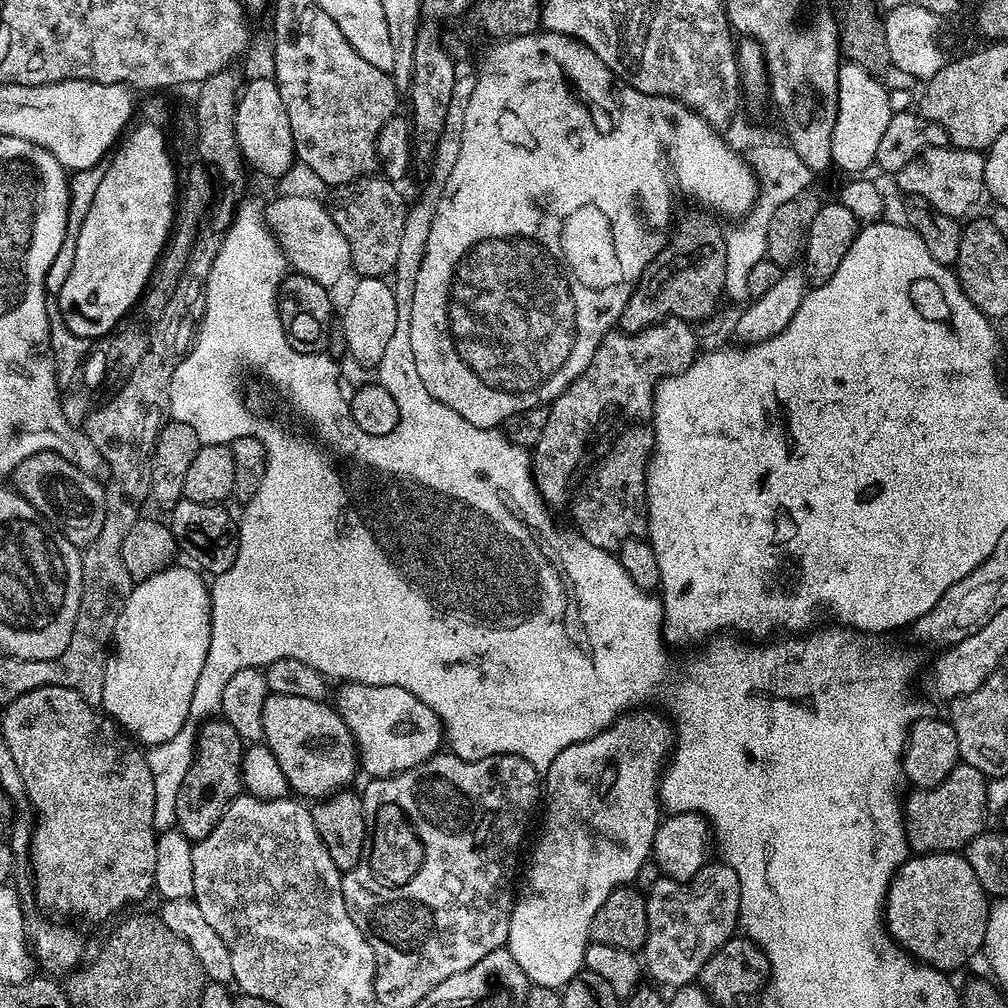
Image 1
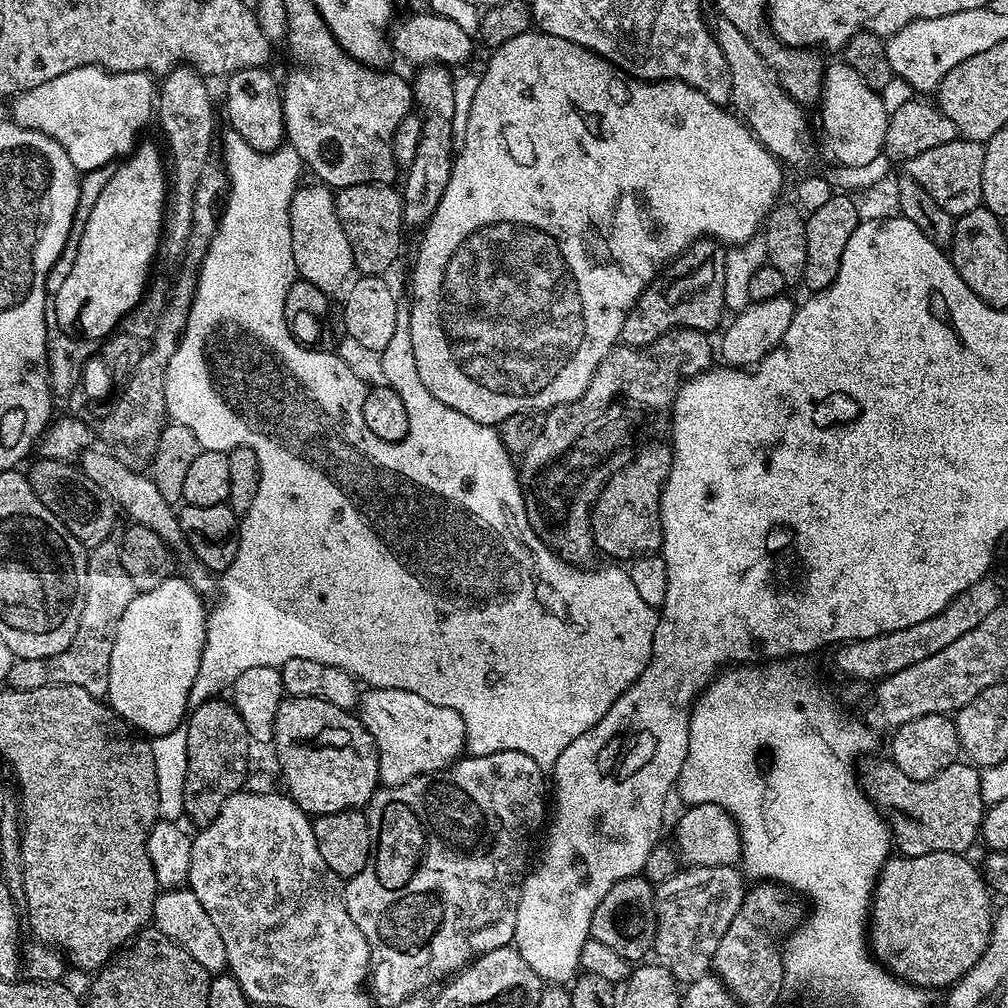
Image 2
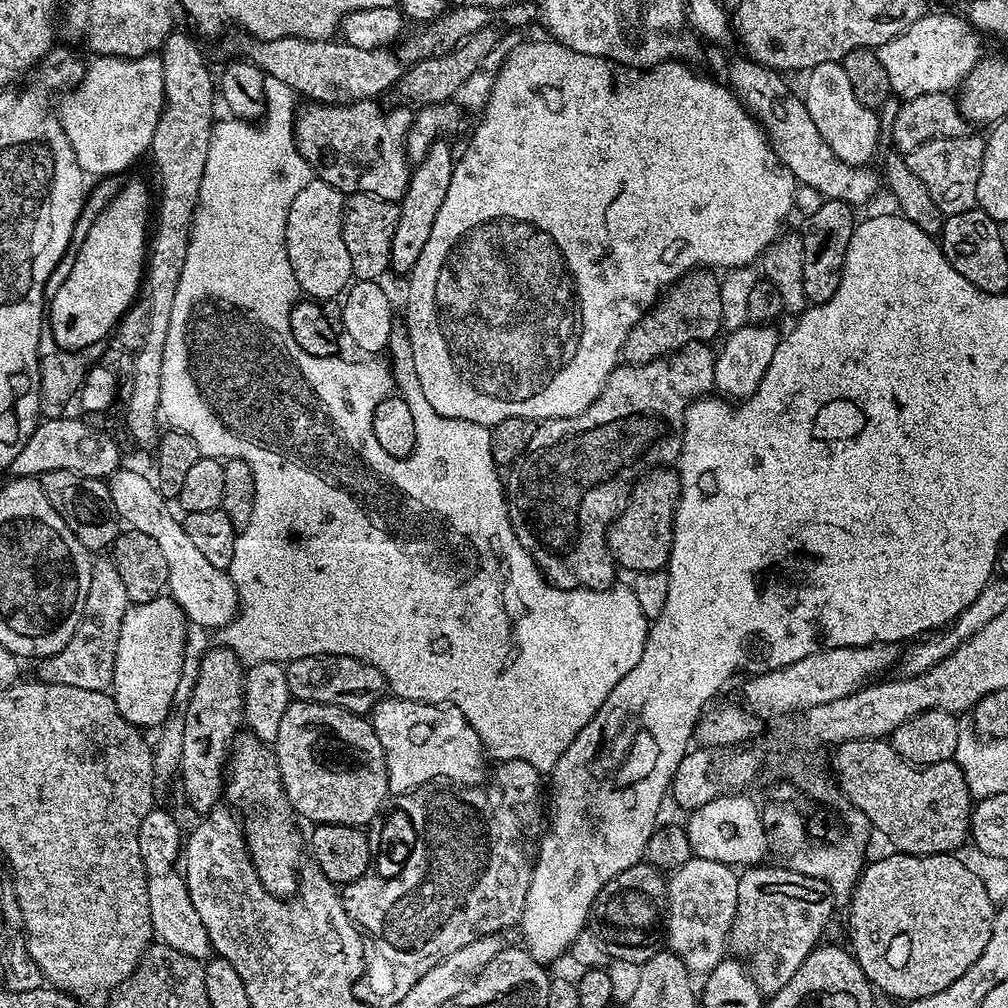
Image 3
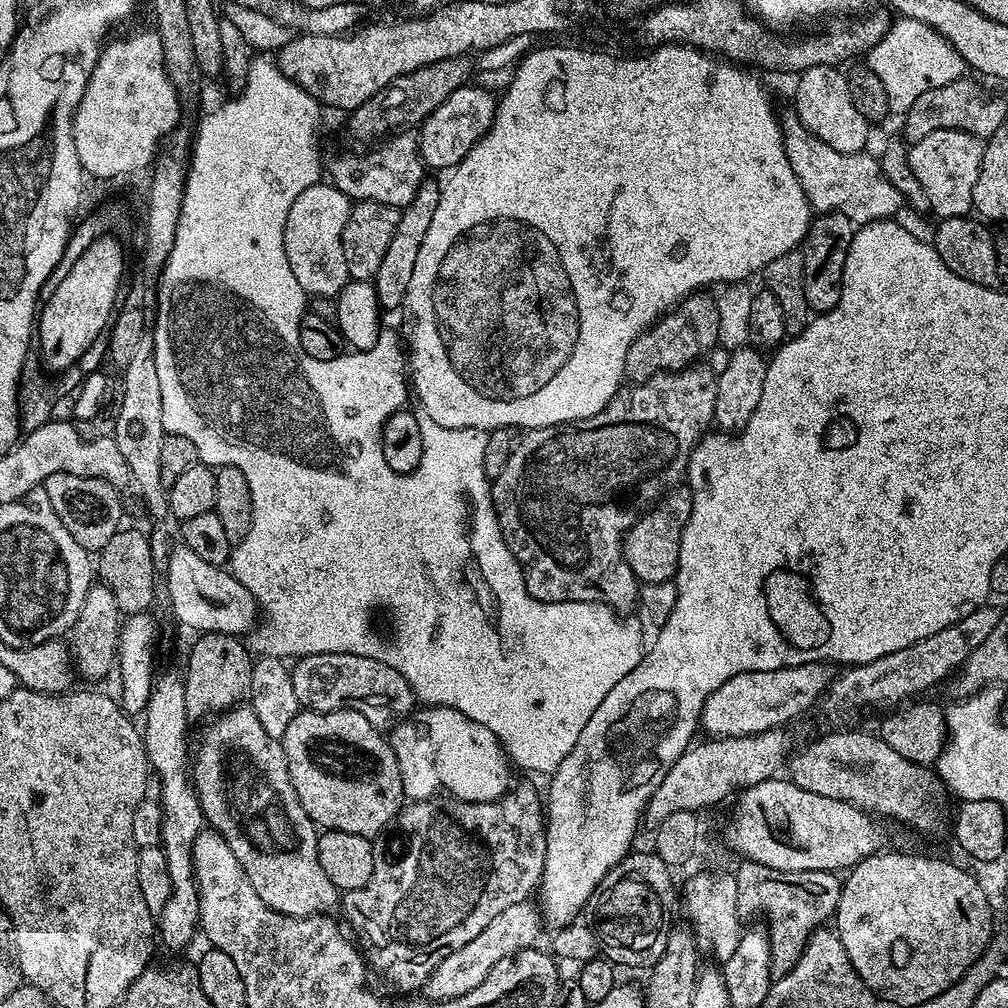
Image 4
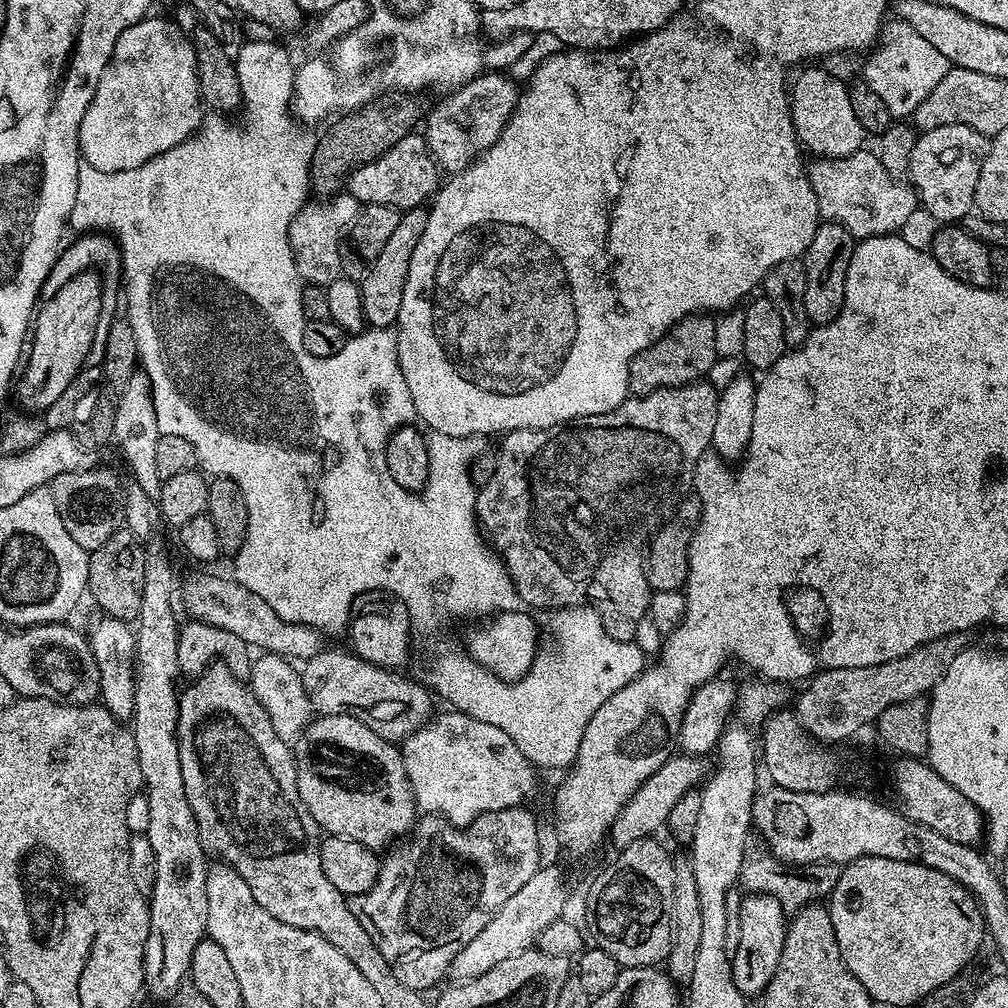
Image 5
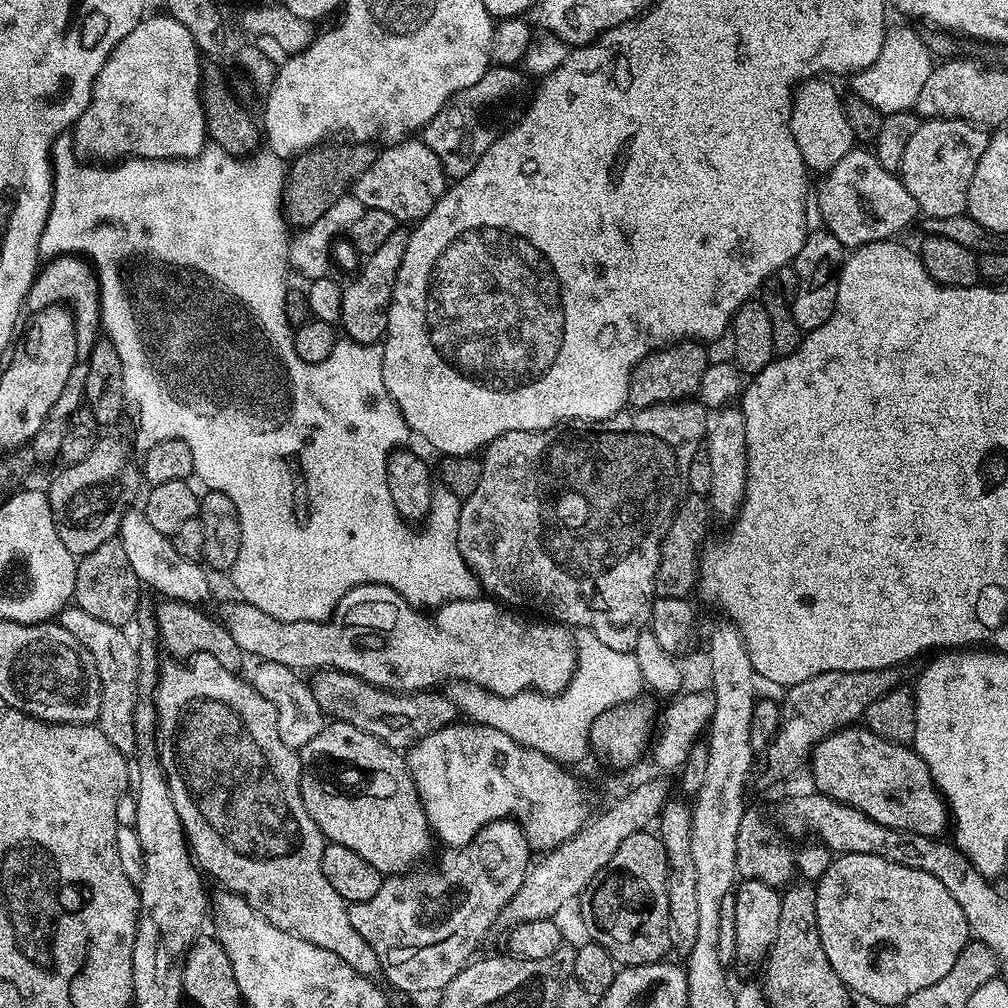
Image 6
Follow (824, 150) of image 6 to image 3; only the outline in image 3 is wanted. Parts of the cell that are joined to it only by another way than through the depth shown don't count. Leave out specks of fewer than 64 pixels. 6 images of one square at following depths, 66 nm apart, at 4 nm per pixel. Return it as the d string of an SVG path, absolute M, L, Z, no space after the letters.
M822 62L822 66L811 68L807 76L808 85L802 91L802 99L806 110L810 110L810 118L814 118L814 126L818 126L818 134L826 138L826 146L830 146L842 162L867 165L880 140L880 120L876 117L879 115L858 102L851 89L850 78L846 78L843 63Z

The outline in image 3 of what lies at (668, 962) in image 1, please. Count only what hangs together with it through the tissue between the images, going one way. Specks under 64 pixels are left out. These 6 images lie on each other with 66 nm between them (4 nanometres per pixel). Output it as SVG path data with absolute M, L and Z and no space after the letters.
M695 858L667 877L666 944L682 958L689 972L706 974L726 959L730 926L738 906L739 881L733 865Z

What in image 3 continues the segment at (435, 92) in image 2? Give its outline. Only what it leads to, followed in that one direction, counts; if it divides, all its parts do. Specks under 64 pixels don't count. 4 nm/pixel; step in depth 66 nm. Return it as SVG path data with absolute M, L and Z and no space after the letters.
M444 138L437 140L430 146L426 158L422 158L422 162L414 165L408 178L406 194L398 201L400 205L398 226L394 229L394 242L390 244L390 268L393 273L395 271L404 272L403 274L411 273L414 262L418 262L422 249L430 239L434 218L438 218L438 210L450 190L454 152L452 156L452 148L446 141Z

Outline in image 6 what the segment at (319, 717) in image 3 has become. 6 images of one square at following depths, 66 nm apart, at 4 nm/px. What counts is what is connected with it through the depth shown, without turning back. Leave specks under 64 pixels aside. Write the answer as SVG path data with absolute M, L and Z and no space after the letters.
M328 722L306 746L299 748L298 755L302 802L325 841L354 850L381 874L407 873L415 860L427 854L428 847L434 844L434 833L428 827L426 810L408 773L407 759L397 749L353 724Z

